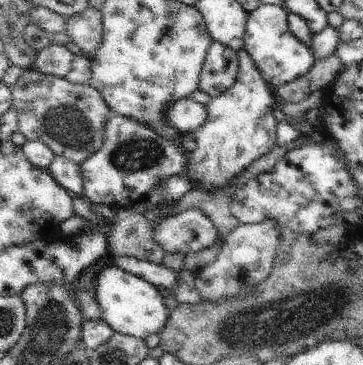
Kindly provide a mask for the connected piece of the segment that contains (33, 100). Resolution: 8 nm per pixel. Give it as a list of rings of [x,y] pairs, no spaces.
[[[25,69],[15,85],[11,86],[12,106],[17,112],[17,130],[26,136],[27,140],[41,140],[55,156],[65,156],[67,159],[81,165],[95,152],[98,152],[105,143],[106,123],[112,116],[111,108],[102,98],[101,92],[89,84],[81,85],[71,83],[68,79],[47,75],[36,69]]]

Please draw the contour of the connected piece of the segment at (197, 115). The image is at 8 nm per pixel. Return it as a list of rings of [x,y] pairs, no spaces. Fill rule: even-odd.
[[[186,97],[168,105],[165,108],[166,124],[180,132],[181,136],[194,129],[200,128],[206,122],[206,105]]]

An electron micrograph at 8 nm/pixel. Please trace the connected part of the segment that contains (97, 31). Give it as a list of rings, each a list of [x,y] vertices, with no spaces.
[[[88,7],[84,12],[67,20],[66,32],[87,56],[92,57],[103,41],[103,16],[101,10]]]

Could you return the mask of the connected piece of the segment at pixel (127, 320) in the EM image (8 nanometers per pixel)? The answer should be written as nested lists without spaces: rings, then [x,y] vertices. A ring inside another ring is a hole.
[[[118,265],[103,267],[95,276],[95,295],[102,309],[101,319],[110,325],[115,333],[145,339],[152,333],[158,333],[167,323],[170,314],[164,298],[166,293],[144,277],[132,274]]]

